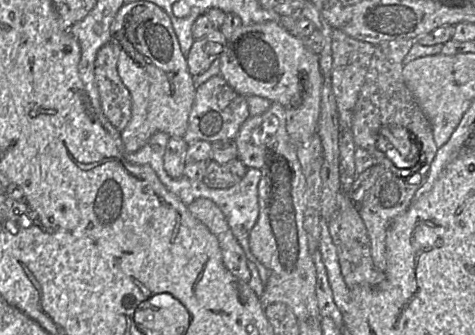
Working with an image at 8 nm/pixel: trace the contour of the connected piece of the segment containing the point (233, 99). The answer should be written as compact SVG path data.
M220 74L215 75L196 88L188 128L183 139L188 145L201 140L214 143L235 139L248 117L249 108L246 97L237 93Z

